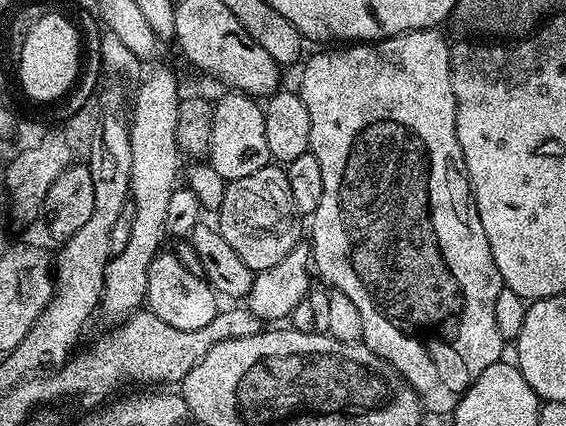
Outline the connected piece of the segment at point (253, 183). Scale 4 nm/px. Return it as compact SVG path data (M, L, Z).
M269 165L258 169L258 173L250 173L250 177L231 180L225 189L218 218L222 237L226 237L234 253L238 253L254 273L278 265L278 261L301 242L302 216L290 194L288 172L280 165Z

